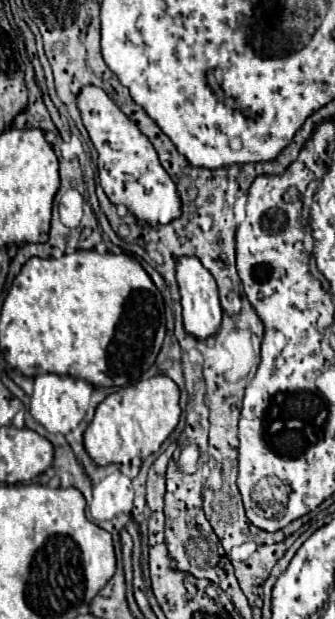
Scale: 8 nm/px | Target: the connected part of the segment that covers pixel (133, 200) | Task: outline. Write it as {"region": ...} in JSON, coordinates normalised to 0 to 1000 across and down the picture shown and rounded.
{"region":[[[257,137],[233,150],[233,176],[245,199],[293,244],[293,283],[310,312],[340,331],[370,331],[394,347],[406,347],[412,360],[436,367],[501,363],[513,354],[537,351],[537,315],[525,309],[525,296],[513,296],[507,283],[478,270],[472,247],[454,237],[448,225],[412,208],[346,166],[287,137]]]}

